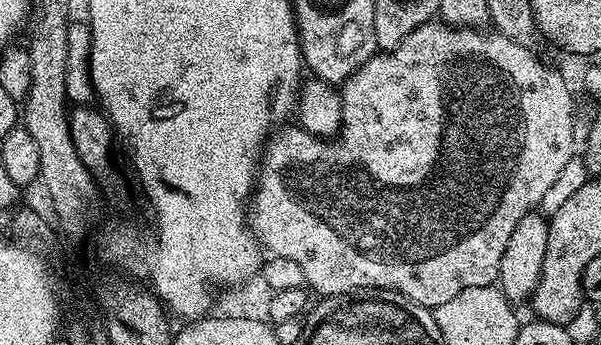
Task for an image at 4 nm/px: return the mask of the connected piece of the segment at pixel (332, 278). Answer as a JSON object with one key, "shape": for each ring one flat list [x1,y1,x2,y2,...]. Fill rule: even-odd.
{"shape":[[442,21,422,23,417,29,413,29,413,33,409,33,409,37,405,37,405,41,401,41,401,45,397,45,397,49,372,55,369,61,365,61,341,84,341,94,343,96,343,125,340,127,337,137,332,139,318,139,316,135,309,133,306,129,298,125,280,126,278,130,272,134,271,138,267,140,264,146,263,154,259,160,259,170,257,172,253,194,249,200,249,226,252,235,254,235,256,240,261,244,262,250,277,257,286,257,288,261,294,261,301,269,304,284,306,284,312,292,315,290,317,293,316,296,319,297,326,297,328,295,349,295,352,291,366,291,368,287,380,287,386,291,401,293,405,297,409,297,417,305,434,309,437,305,445,305,445,301,450,301,452,297,457,297,457,293,461,293,461,289,492,286,492,284,498,280,501,257,505,254,505,245,509,245,509,237,513,234,513,229,517,229,517,224,521,222,521,217,532,214,532,212,542,204,545,193,549,193,550,187,553,186,553,181,557,181,557,177,561,177,561,169,565,169,565,165,569,165,569,161,577,151,577,142,574,139,574,127,577,122,577,116,575,116,576,96,565,87,565,82,562,81,559,70,556,70,556,68,551,65,546,67,526,46,528,46,526,42,511,39,509,36,500,34,499,31,495,29,451,27]]}

